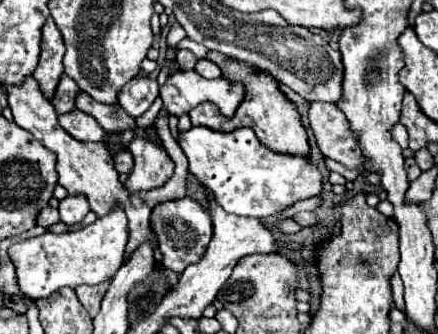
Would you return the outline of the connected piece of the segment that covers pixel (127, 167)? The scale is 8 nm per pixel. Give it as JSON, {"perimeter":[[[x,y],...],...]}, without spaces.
{"perimeter":[[[120,151],[120,153],[116,153],[114,165],[116,165],[118,173],[130,173],[130,171],[132,171],[132,165],[134,165],[132,153],[130,153],[130,151]]]}

